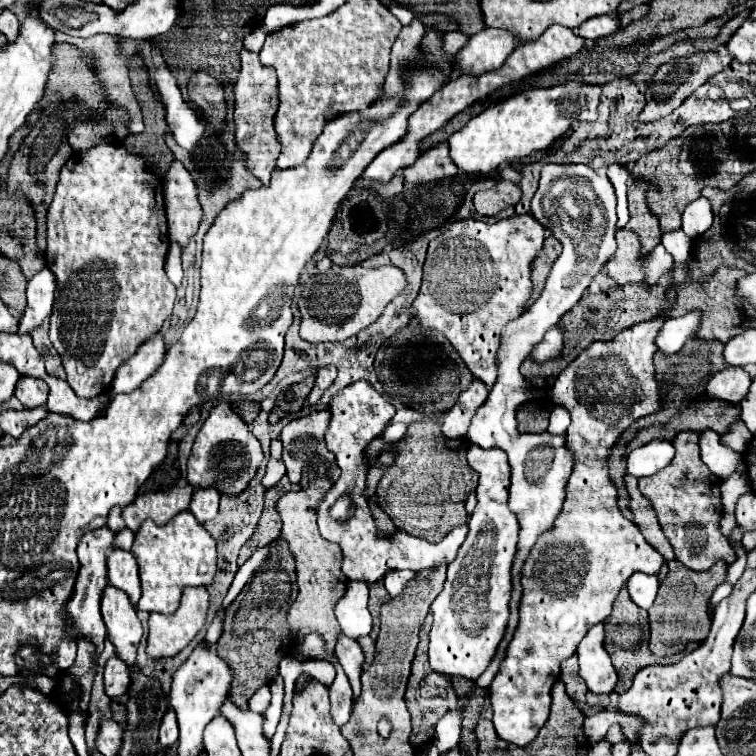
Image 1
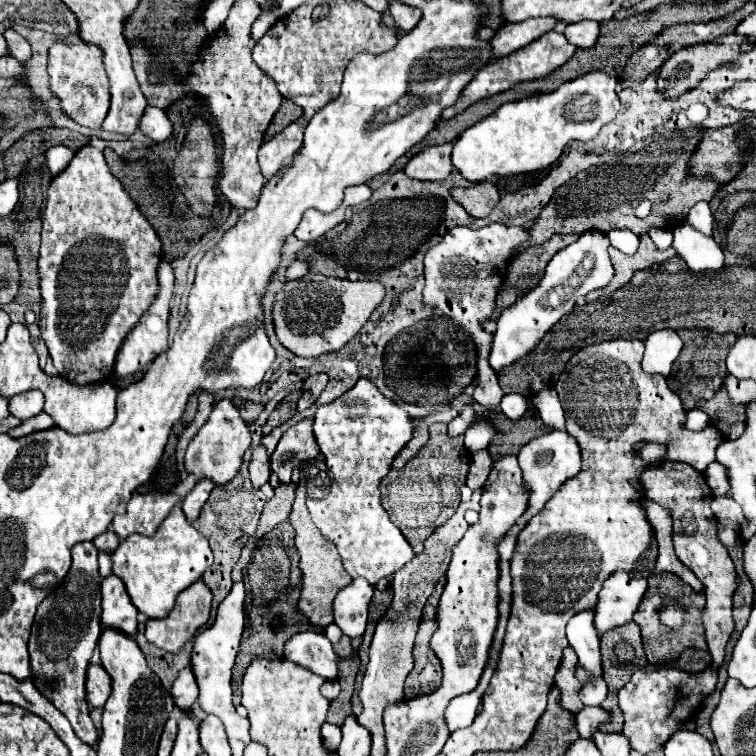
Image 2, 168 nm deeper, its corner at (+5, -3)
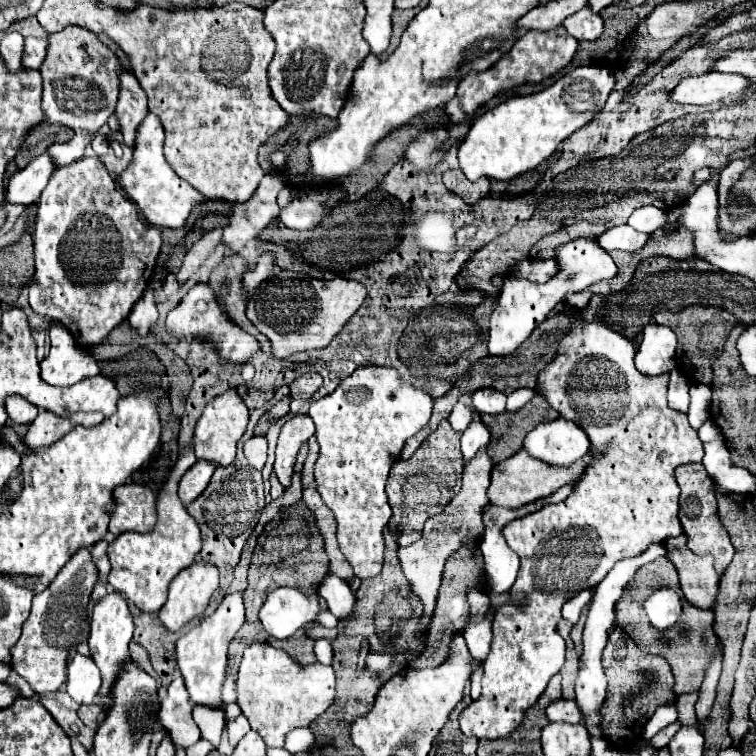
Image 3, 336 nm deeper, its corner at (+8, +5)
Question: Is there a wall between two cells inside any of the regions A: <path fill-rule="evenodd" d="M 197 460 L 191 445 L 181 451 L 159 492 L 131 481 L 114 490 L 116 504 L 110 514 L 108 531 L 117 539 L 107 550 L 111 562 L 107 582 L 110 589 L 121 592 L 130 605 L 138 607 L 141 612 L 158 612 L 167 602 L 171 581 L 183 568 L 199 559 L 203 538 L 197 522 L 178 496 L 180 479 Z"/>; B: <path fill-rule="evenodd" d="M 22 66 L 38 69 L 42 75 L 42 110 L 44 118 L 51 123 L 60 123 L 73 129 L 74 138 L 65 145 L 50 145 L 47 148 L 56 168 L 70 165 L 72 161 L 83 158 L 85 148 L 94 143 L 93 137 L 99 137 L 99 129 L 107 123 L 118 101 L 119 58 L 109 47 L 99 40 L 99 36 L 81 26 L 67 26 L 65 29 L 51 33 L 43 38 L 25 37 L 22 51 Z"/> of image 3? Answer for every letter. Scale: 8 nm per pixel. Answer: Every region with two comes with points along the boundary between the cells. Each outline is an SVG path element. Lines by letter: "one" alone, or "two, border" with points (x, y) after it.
A: two, border (158, 492), (155, 509), (156, 520), (152, 529), (146, 532), (125, 531), (116, 537)
B: two, border (48, 37), (44, 58), (38, 69)

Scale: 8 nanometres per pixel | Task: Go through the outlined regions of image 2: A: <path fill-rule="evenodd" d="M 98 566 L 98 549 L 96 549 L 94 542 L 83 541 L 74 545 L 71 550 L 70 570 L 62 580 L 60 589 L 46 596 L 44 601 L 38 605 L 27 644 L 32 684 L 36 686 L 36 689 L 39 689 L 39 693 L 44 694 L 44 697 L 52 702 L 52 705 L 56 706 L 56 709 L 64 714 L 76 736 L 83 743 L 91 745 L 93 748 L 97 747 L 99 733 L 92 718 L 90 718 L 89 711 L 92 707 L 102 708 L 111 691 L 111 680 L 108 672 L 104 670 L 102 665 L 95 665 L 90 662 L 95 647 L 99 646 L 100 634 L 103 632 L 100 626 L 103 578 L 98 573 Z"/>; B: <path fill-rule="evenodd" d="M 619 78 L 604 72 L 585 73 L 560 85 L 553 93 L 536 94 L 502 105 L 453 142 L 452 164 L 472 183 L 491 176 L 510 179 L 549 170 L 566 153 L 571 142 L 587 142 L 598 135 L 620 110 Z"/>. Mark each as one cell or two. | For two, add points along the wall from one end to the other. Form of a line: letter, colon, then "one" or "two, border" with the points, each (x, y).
A: two, border (90, 664), (86, 668), (84, 677), (84, 697), (90, 708)
B: one

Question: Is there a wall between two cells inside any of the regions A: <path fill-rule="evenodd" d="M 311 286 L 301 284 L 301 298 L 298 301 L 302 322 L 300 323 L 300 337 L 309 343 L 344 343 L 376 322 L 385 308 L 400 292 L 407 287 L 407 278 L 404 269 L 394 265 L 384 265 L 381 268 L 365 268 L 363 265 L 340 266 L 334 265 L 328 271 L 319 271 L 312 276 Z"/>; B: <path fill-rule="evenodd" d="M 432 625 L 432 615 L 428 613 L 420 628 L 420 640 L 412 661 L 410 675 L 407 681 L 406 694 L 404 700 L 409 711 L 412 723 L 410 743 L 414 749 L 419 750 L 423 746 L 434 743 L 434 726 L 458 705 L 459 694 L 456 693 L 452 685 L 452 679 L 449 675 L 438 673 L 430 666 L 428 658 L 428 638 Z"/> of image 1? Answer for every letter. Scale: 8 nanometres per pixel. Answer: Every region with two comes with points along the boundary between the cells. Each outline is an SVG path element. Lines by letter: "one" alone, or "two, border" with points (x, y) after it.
A: one
B: one

